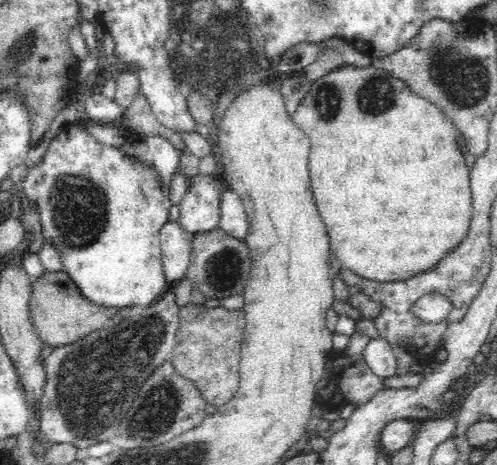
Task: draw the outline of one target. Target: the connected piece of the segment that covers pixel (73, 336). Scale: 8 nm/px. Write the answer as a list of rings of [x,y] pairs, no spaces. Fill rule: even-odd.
[[[63,270],[44,272],[34,280],[29,296],[29,318],[40,343],[54,348],[80,340],[86,333],[100,328],[116,314],[119,308],[104,307],[84,299],[77,290],[76,283]]]

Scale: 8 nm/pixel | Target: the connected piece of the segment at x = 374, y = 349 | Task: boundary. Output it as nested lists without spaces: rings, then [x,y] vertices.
[[[382,338],[370,340],[362,354],[365,354],[368,367],[382,378],[394,377],[398,372],[398,362],[391,345]]]

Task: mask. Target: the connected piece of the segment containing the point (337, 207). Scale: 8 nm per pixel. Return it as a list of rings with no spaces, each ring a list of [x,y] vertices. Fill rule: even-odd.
[[[344,64],[311,83],[308,94],[300,101],[291,119],[311,141],[308,164],[312,194],[330,237],[330,250],[335,258],[341,262],[341,268],[348,269],[371,281],[408,280],[412,276],[419,275],[420,272],[428,272],[430,268],[434,268],[442,258],[446,258],[466,238],[473,215],[469,175],[471,168],[466,165],[464,154],[458,146],[455,124],[447,119],[440,106],[432,104],[432,101],[426,100],[424,97],[416,96],[416,93],[413,93],[403,80],[392,76],[388,71],[373,66],[359,68]]]

